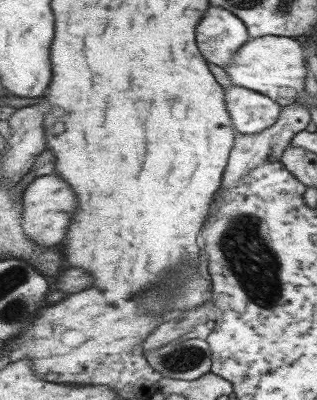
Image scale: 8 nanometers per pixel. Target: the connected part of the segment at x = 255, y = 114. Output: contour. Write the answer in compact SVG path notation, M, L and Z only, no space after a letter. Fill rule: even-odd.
M229 86L226 88L226 101L230 117L233 117L234 125L237 126L239 133L260 133L276 122L280 116L281 105L278 102L273 98L266 97L266 94L258 93L252 89Z

